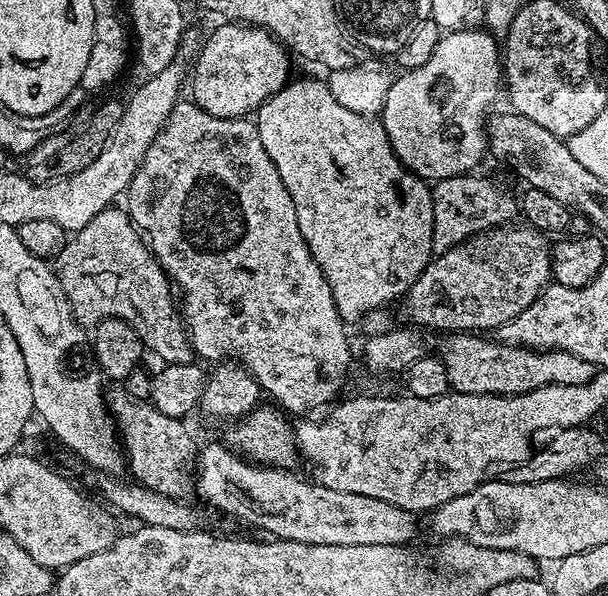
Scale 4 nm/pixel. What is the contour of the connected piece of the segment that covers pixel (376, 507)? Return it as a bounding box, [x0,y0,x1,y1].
[195,443,416,547]

